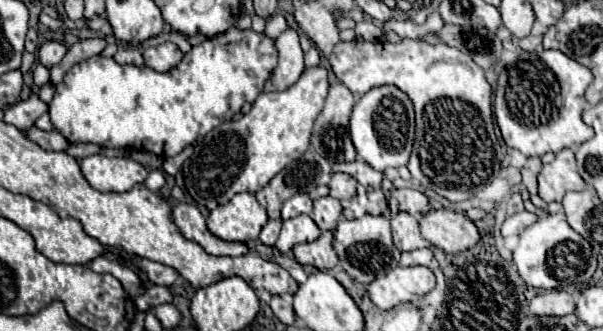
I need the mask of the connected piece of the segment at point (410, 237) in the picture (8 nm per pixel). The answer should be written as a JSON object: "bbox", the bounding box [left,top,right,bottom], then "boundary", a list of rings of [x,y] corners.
{"bbox":[391,212,431,250],"boundary":[[[399,212],[391,218],[391,230],[393,230],[393,244],[399,250],[417,250],[417,248],[431,248],[431,242],[427,242],[419,234],[417,218],[413,218],[407,212]]]}

